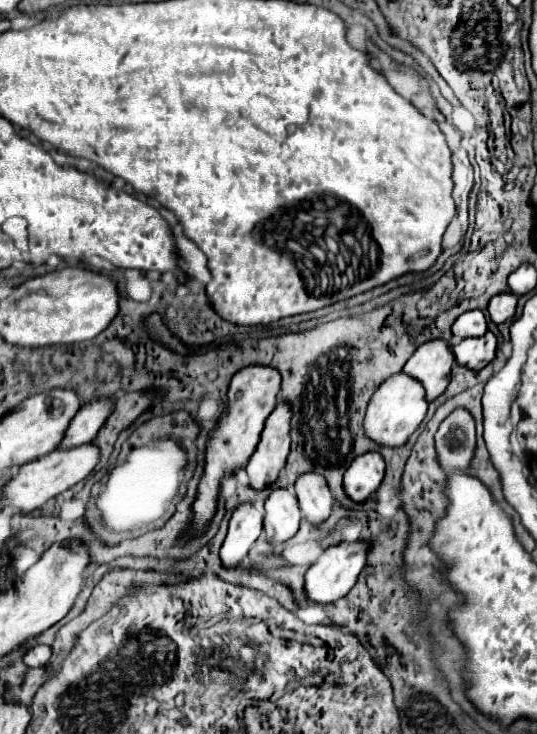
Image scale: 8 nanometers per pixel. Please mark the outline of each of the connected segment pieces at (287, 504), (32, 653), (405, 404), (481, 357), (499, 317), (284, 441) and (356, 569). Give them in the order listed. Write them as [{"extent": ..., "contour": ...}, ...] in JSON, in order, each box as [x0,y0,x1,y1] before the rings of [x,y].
[{"extent":[263,488,301,544],"contour":[[[283,488],[273,490],[265,500],[265,512],[263,528],[273,544],[283,544],[297,534],[301,510],[293,492]]]},{"extent":[23,646,51,668],"contour":[[[35,646],[23,656],[23,662],[29,668],[43,668],[49,662],[49,658],[51,658],[51,648],[49,646]]]},{"extent":[363,372,427,448],"contour":[[[403,372],[385,380],[375,390],[375,394],[371,396],[371,400],[367,404],[367,412],[365,412],[365,420],[363,420],[365,436],[381,448],[403,446],[409,440],[409,436],[419,428],[421,420],[425,418],[427,400],[425,400],[423,394],[425,392],[421,388],[421,384],[417,384],[417,380],[413,380],[411,376],[405,376]]]},{"extent":[451,332,497,372],"contour":[[[487,332],[481,338],[465,338],[459,344],[455,344],[451,350],[459,366],[479,372],[495,358],[495,348],[497,348],[497,338],[493,336],[493,332]]]},{"extent":[489,292,517,324],"contour":[[[503,292],[493,296],[489,302],[489,316],[495,324],[503,324],[515,316],[515,306],[517,306],[517,296],[511,292]]]},{"extent":[247,404,291,490],"contour":[[[277,404],[275,412],[267,418],[265,430],[261,432],[261,442],[247,464],[247,476],[249,476],[249,488],[253,490],[265,490],[271,486],[281,468],[285,466],[285,458],[289,454],[289,418],[291,410],[287,404]]]},{"extent":[305,542,367,604],"contour":[[[341,542],[341,544],[329,546],[305,574],[307,600],[313,600],[317,604],[331,604],[335,600],[343,598],[353,588],[357,574],[363,570],[365,558],[367,558],[367,544],[365,542]]]}]

